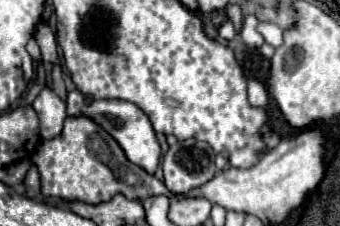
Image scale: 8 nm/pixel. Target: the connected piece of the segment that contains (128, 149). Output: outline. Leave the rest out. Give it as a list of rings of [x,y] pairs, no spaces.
[[[80,90],[68,92],[66,104],[68,104],[68,116],[84,114],[92,118],[96,124],[100,124],[108,134],[112,134],[132,164],[144,168],[148,174],[154,174],[158,170],[162,150],[156,140],[156,132],[150,124],[150,118],[142,110],[138,110],[138,106],[134,106],[132,102],[122,102],[122,100],[94,100],[92,104],[84,104]]]

